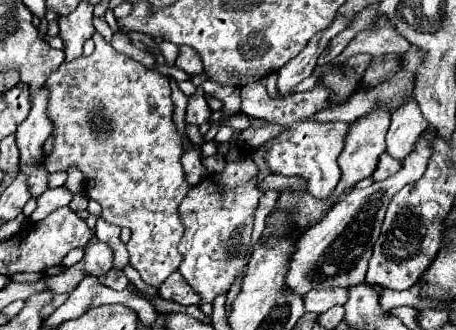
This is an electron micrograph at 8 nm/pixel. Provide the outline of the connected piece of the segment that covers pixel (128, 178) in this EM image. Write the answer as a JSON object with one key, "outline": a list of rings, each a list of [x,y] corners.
{"outline":[[[99,33],[93,35],[93,41],[93,55],[63,62],[47,79],[47,115],[53,123],[55,147],[45,159],[45,169],[49,173],[55,173],[67,171],[75,165],[83,173],[85,193],[89,199],[101,203],[101,217],[113,225],[131,229],[131,241],[127,243],[129,263],[141,273],[141,279],[147,285],[159,287],[173,271],[179,269],[179,263],[183,259],[177,249],[183,237],[179,203],[191,189],[191,185],[185,181],[185,171],[181,165],[183,137],[177,133],[177,127],[173,123],[175,105],[171,101],[169,77],[145,69],[131,57],[117,53]]]}

